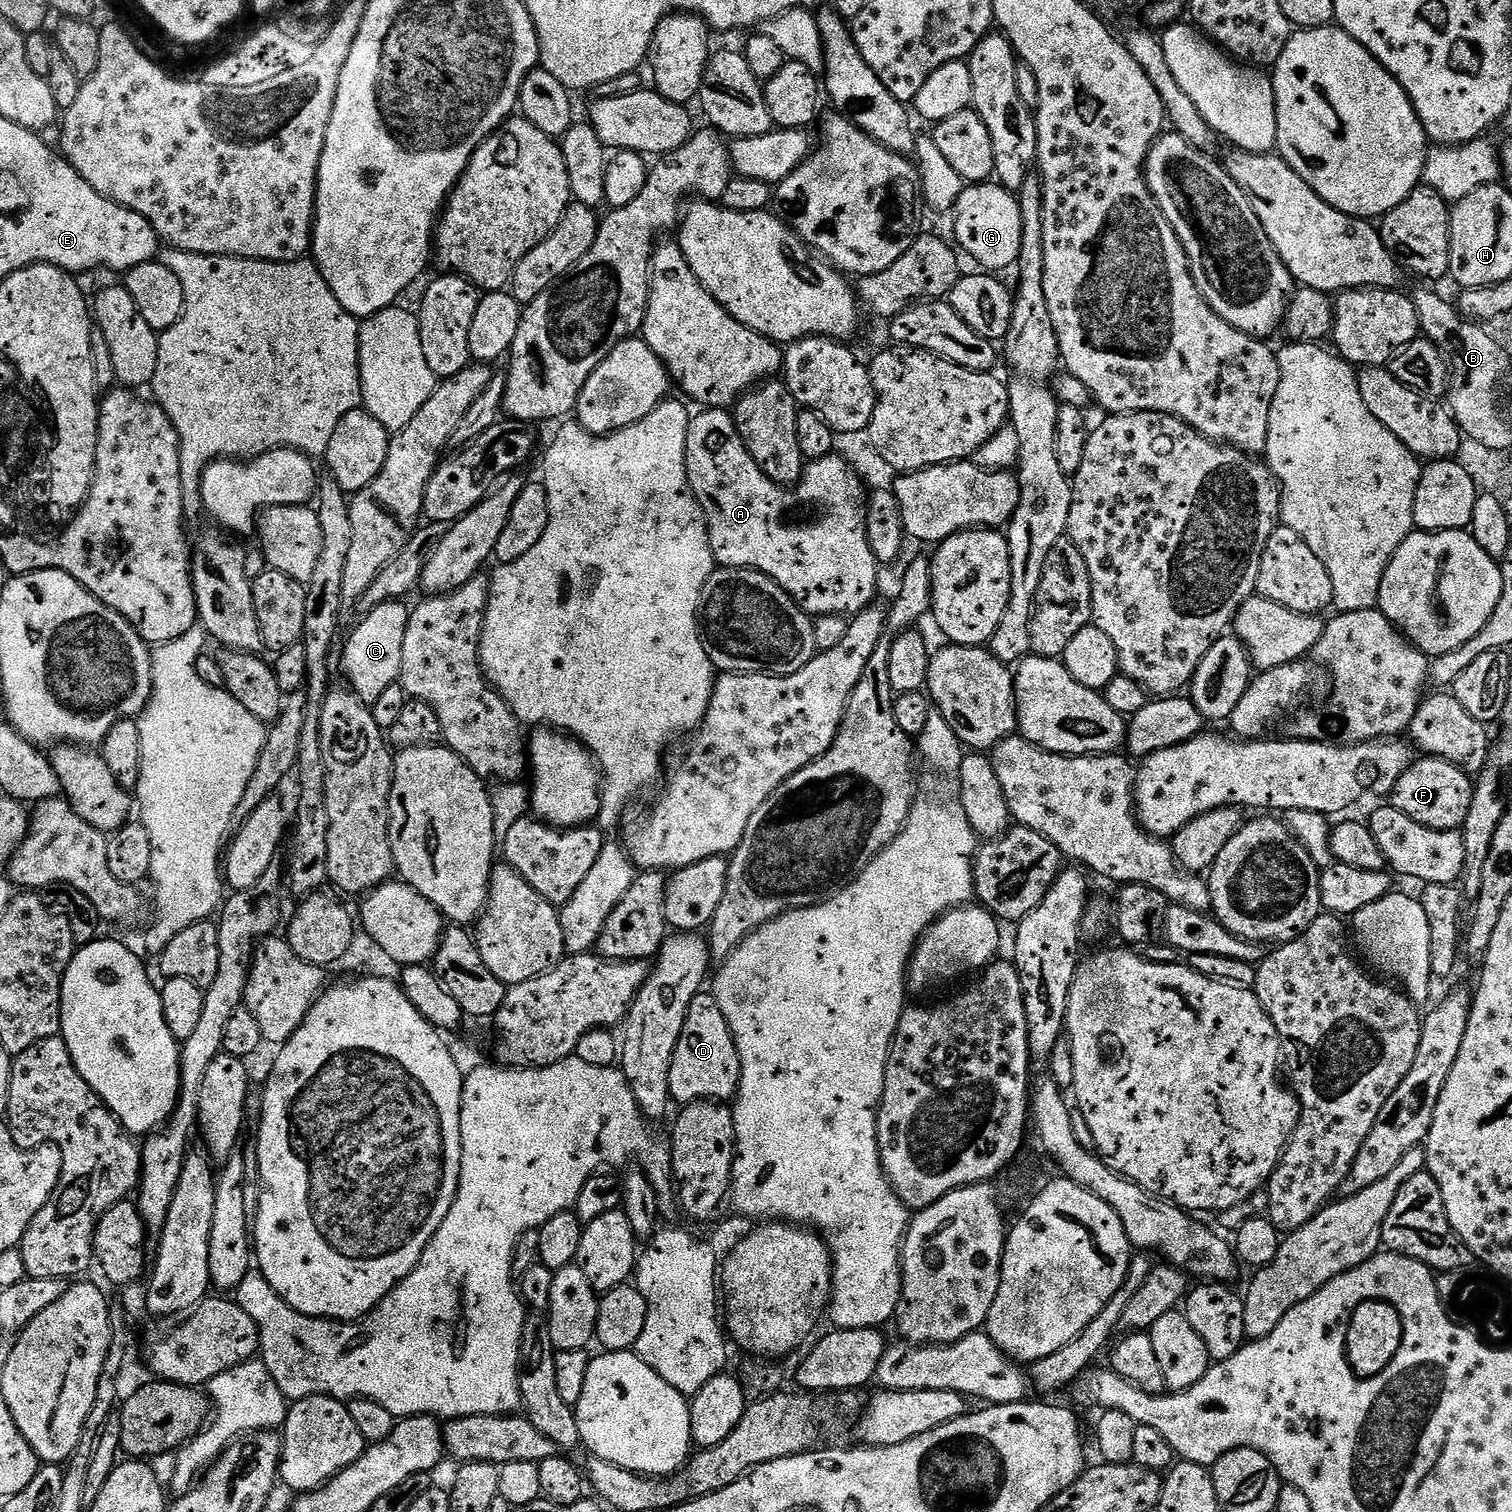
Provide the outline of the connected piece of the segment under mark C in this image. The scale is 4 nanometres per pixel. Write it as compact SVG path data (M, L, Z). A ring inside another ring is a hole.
M399 599L382 602L382 606L374 606L363 613L360 625L348 636L348 641L344 644L344 676L347 687L351 688L365 704L371 706L373 702L391 684L397 683L402 670L402 642L406 642L406 626L408 625L409 605Z

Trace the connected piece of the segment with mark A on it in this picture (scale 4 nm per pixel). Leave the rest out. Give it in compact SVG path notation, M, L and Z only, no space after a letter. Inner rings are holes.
M709 408L700 410L700 413L693 415L688 421L688 433L686 434L686 470L688 471L688 484L692 492L696 495L696 501L702 506L704 517L708 523L708 537L712 553L716 559L717 565L721 568L752 568L755 572L766 574L776 582L779 588L786 590L790 598L796 603L803 612L815 618L818 616L846 616L853 617L856 613L868 607L877 599L876 596L876 571L878 565L874 554L870 550L868 541L868 521L866 519L866 485L860 479L858 474L852 469L843 458L837 454L827 456L821 460L811 461L805 467L800 481L791 486L781 486L775 484L750 458L746 446L736 429L736 421L731 411L723 408Z

